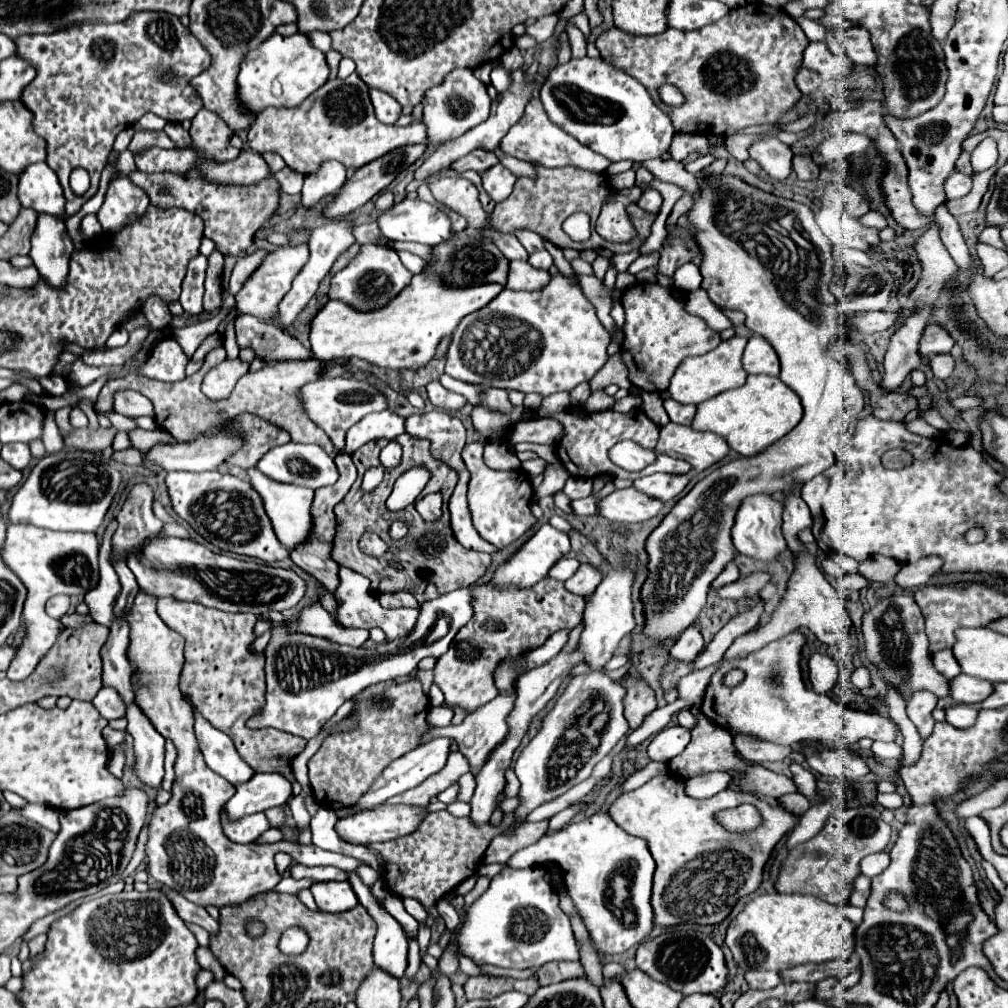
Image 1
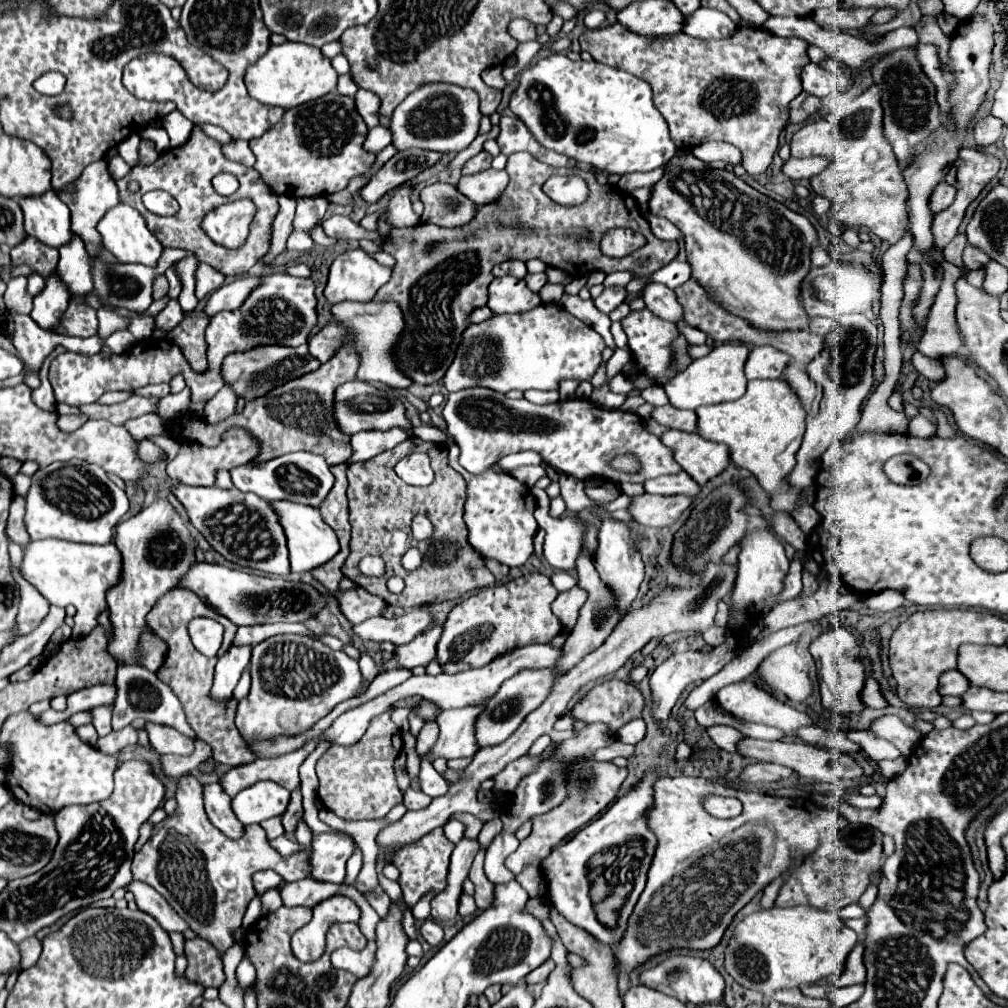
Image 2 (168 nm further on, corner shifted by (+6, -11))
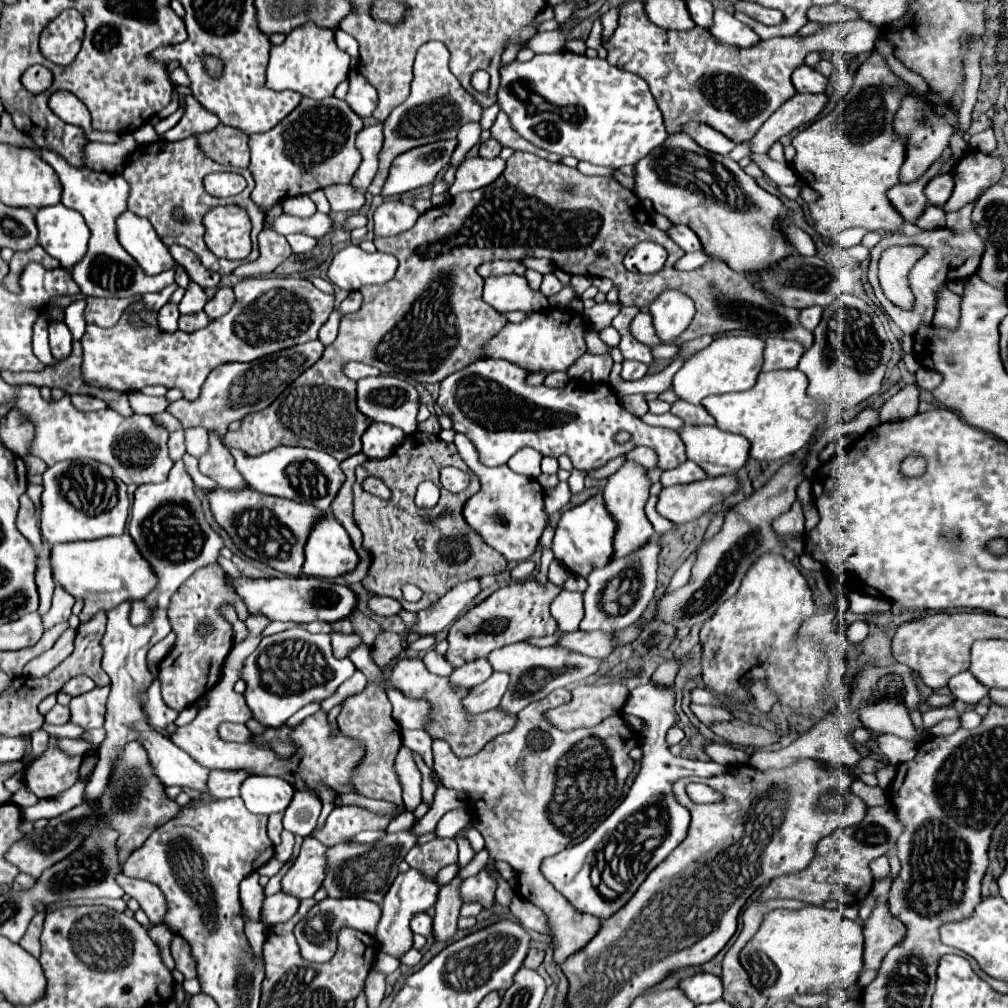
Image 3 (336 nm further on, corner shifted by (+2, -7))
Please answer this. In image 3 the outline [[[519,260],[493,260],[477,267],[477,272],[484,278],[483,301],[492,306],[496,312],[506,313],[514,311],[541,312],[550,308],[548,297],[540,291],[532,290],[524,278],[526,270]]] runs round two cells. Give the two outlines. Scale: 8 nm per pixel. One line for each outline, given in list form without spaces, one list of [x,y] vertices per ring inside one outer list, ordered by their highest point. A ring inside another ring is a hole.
[[[493,260],[485,262],[477,267],[477,272],[481,278],[487,279],[491,276],[503,276],[514,274],[524,276],[526,270],[519,260]]]
[[[514,274],[484,279],[483,301],[496,312],[541,312],[550,308],[548,297],[532,290],[524,276]]]

